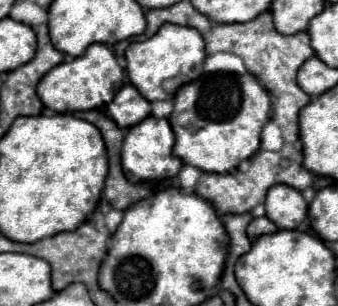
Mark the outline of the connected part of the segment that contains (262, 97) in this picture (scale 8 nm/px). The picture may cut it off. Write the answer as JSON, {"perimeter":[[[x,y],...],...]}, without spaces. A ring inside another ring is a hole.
{"perimeter":[[[205,74],[197,82],[181,86],[175,94],[175,110],[169,118],[175,132],[173,154],[203,172],[233,172],[241,160],[259,150],[261,130],[269,118],[269,92],[259,86],[253,74]]]}

